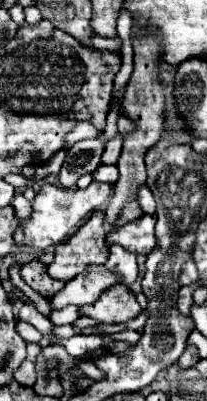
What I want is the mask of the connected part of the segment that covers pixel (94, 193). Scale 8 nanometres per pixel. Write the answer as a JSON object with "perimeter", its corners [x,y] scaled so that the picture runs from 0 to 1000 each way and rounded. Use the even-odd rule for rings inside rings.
{"perimeter":[[[440,451],[430,466],[411,471],[295,471],[237,456],[208,461],[169,486],[169,496],[150,501],[159,531],[150,551],[121,561],[111,611],[150,611],[169,621],[227,621],[246,611],[304,606],[420,531],[478,521],[478,511],[498,511],[527,496],[536,471],[546,471],[536,456],[478,456],[478,451]]]}

